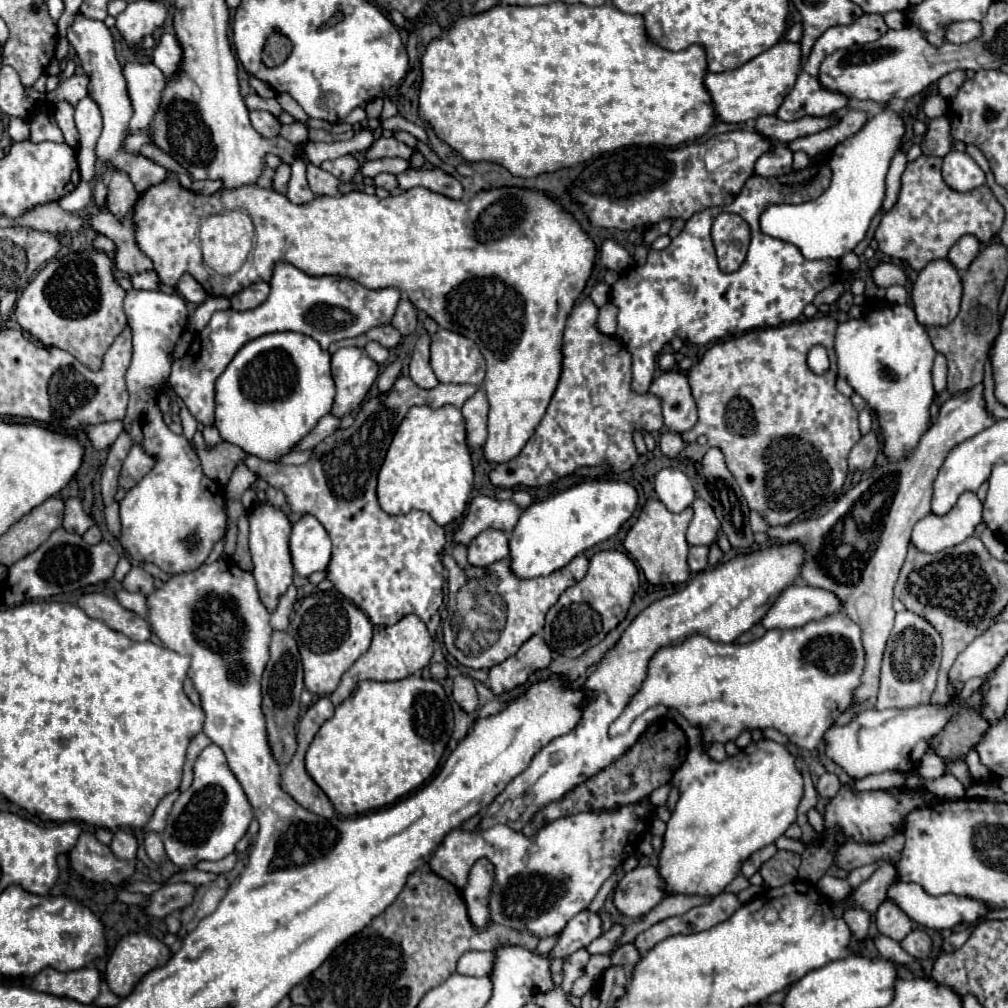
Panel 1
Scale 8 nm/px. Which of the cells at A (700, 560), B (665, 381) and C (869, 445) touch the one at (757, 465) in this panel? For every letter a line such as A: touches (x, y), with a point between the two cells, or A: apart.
A: apart
B: touches (695, 403)
C: touches (848, 455)

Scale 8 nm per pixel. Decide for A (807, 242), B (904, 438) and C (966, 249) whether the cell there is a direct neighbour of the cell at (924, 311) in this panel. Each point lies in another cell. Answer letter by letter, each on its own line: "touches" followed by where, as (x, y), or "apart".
A: apart
B: touches (916, 317)
C: touches (953, 265)

